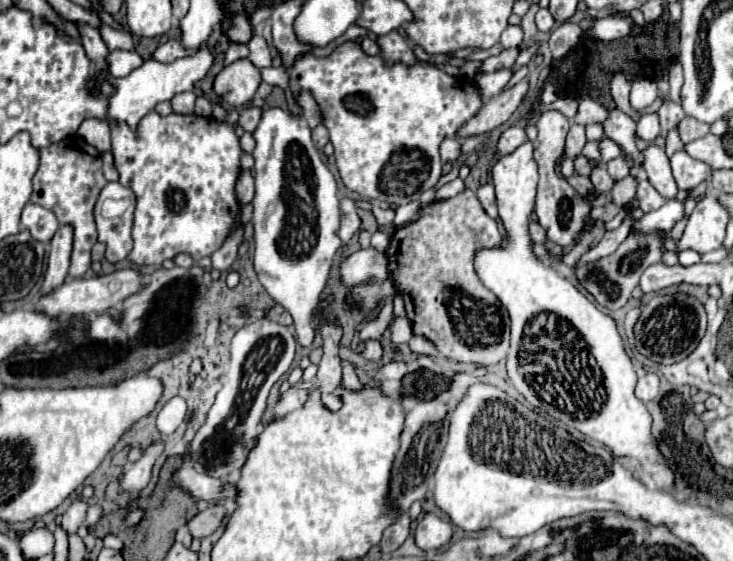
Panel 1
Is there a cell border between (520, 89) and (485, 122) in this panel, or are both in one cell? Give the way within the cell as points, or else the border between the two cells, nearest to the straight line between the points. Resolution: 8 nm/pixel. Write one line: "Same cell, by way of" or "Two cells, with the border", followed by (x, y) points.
Same cell, by way of (503, 111)

